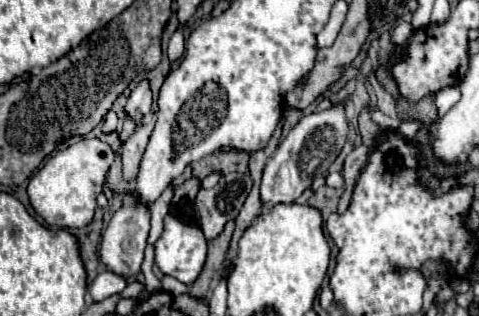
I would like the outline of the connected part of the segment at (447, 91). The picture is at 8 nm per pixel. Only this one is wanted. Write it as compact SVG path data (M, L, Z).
M457 85L453 87L445 87L441 91L437 91L435 95L435 105L437 105L437 121L461 99L461 91Z

